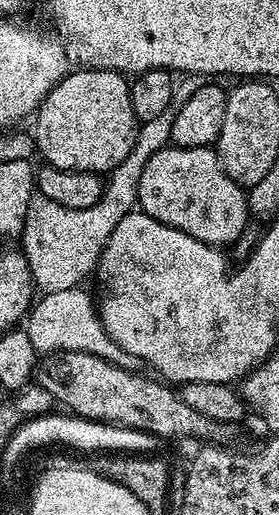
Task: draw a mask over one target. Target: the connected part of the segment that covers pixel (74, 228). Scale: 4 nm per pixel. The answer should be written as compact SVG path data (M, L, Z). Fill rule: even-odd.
M177 80L173 86L172 99L169 100L169 107L165 108L156 119L142 123L136 131L135 142L129 155L121 164L112 169L107 176L102 201L95 204L92 208L71 209L65 208L55 200L49 200L43 194L35 193L26 209L25 224L21 235L21 249L26 256L27 267L30 269L32 283L34 287L43 294L69 290L82 285L83 280L91 273L96 271L101 252L105 244L112 235L114 228L121 222L125 215L132 213L138 203L138 189L141 182L141 175L154 152L161 151L171 142L174 117L182 105L190 99L196 92L196 85L188 85L183 90L183 82Z

